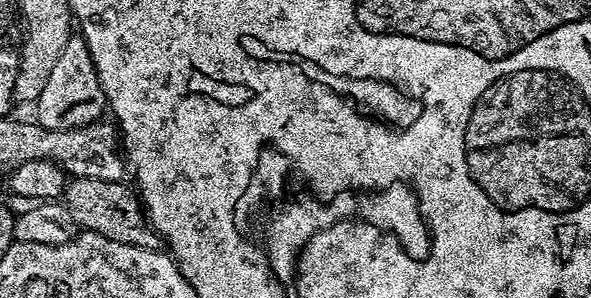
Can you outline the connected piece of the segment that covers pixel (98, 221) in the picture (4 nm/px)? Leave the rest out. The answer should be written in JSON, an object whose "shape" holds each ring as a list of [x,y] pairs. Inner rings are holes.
{"shape":[[[73,178],[65,188],[64,204],[71,219],[83,230],[109,237],[122,244],[136,244],[140,248],[155,250],[160,243],[159,235],[144,220],[142,203],[135,188],[127,182],[98,181],[97,178]]]}

